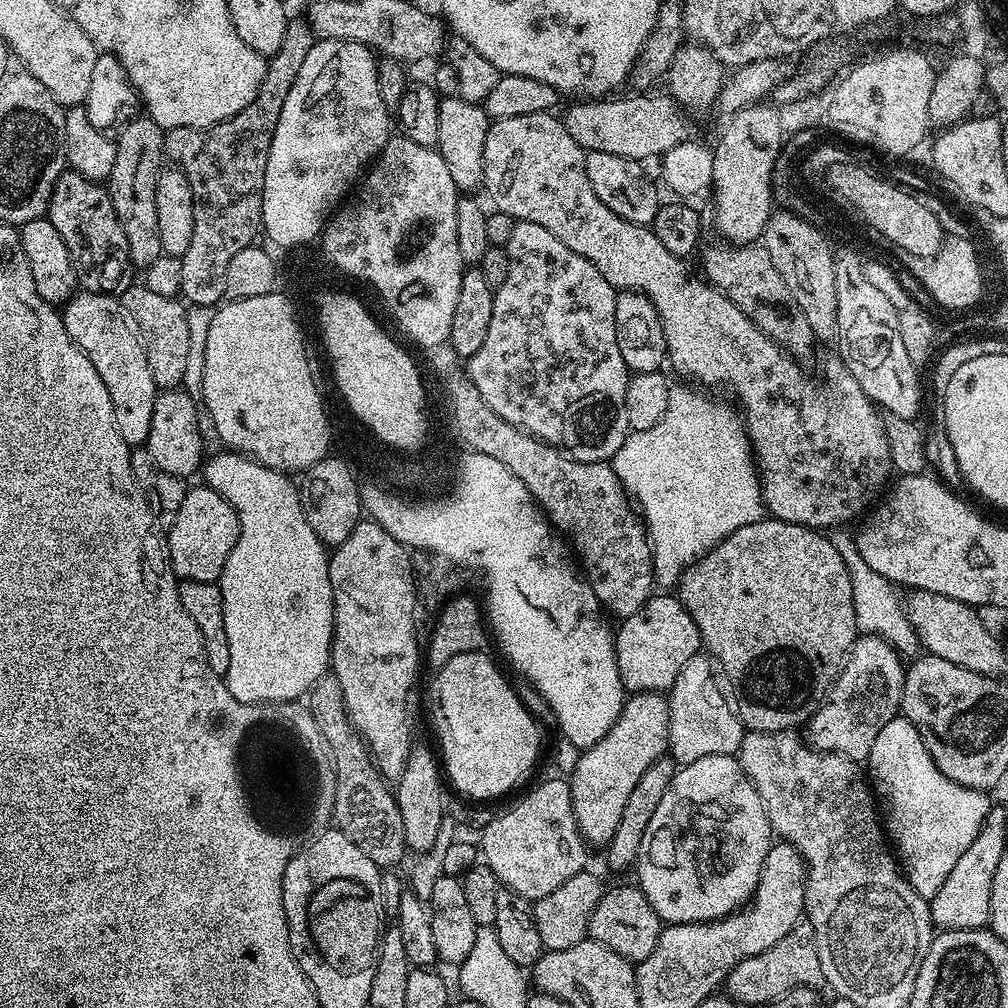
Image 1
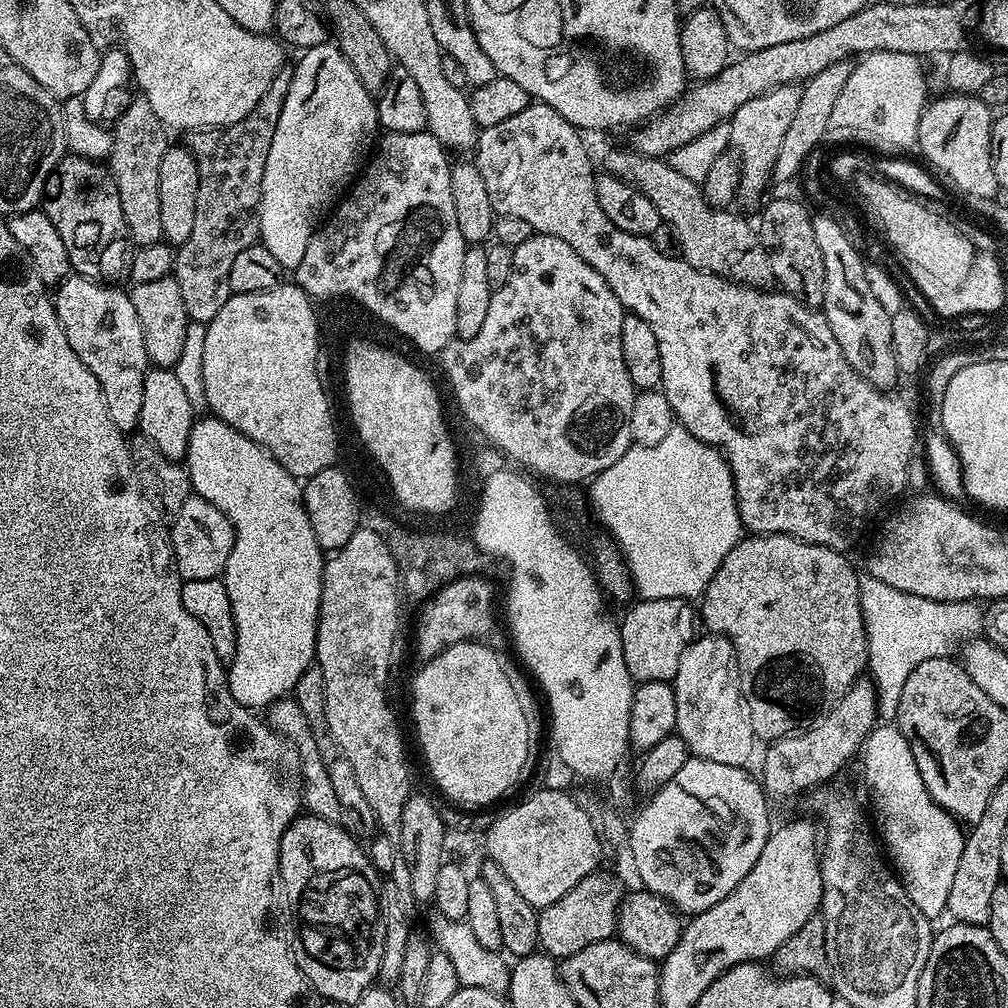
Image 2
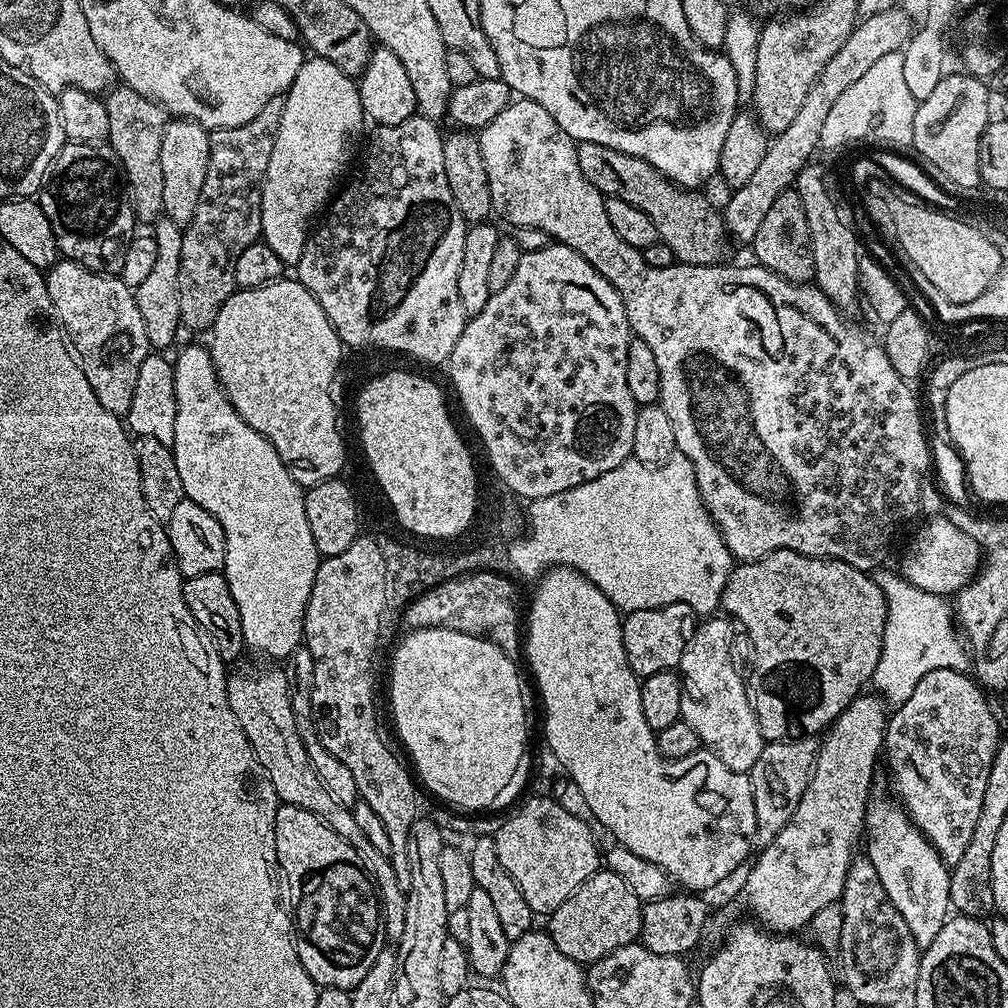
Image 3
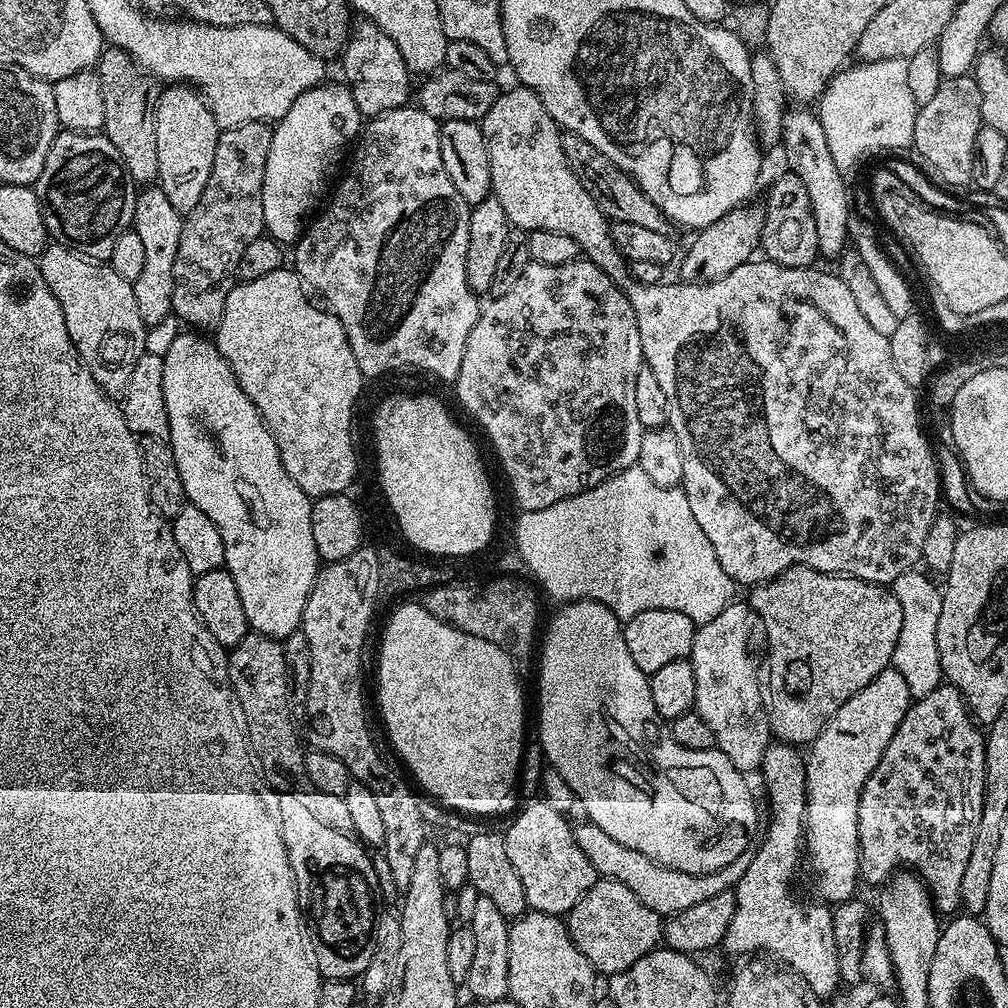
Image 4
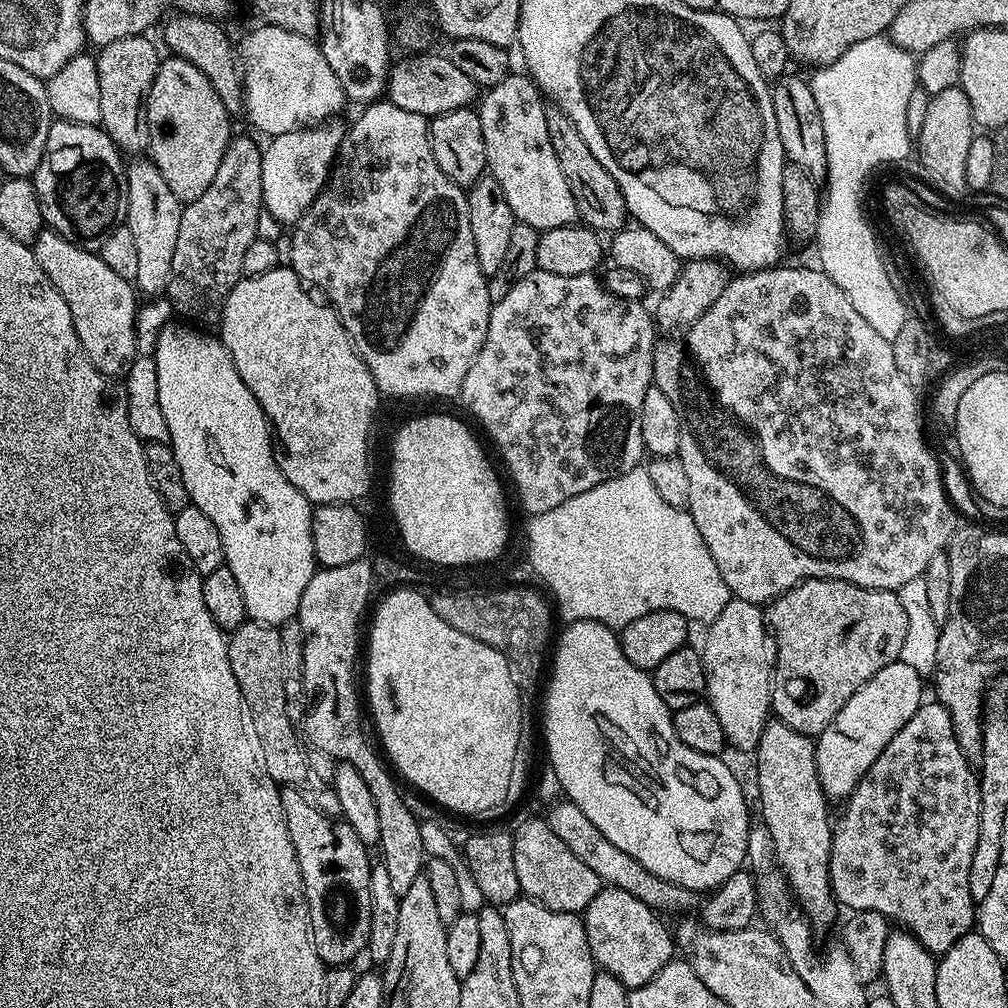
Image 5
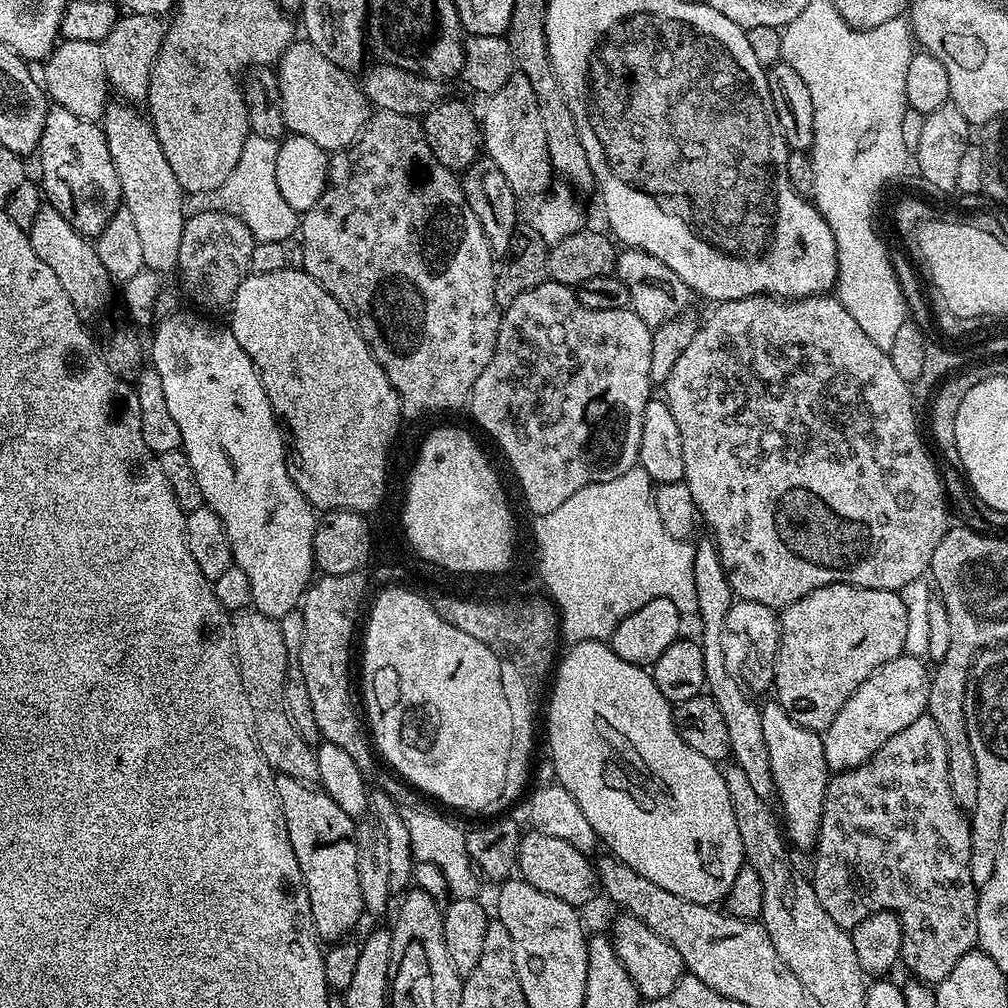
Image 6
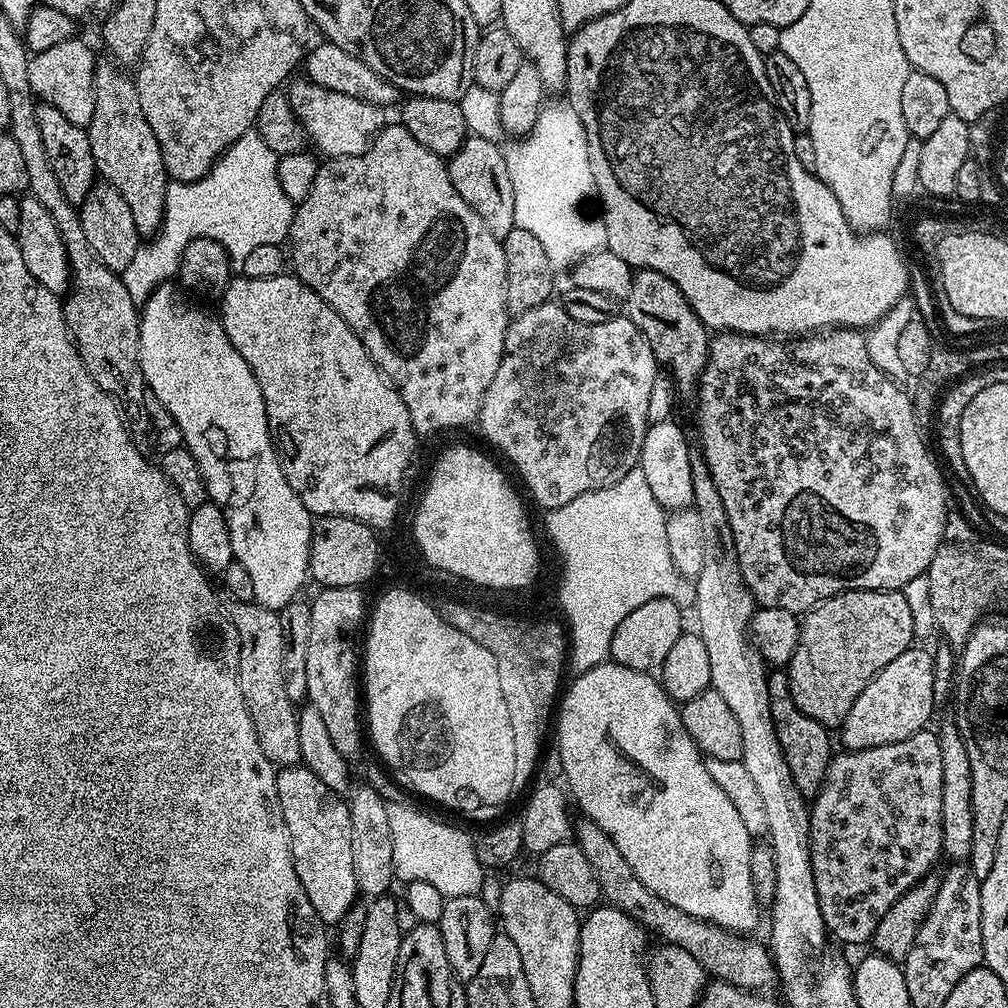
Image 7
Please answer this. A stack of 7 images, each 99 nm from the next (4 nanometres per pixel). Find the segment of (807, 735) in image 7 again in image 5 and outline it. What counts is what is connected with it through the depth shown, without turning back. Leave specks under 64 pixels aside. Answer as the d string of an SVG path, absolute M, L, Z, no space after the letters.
M775 718L769 719L768 725L762 730L762 738L756 747L754 759L756 759L756 788L760 791L759 819L770 830L777 865L784 873L795 903L811 923L816 926L832 924L836 920L836 912L838 913L838 905L832 894L830 882L833 821L830 816L828 820L830 801L818 782L816 746L813 737L803 736L798 730L786 726L786 722Z

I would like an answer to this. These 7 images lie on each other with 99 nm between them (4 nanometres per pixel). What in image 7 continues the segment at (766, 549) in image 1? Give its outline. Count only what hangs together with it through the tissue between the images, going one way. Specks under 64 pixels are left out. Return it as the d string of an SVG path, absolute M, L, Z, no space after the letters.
M853 590L839 592L829 600L821 600L811 612L803 617L800 625L800 641L794 654L787 661L788 685L793 702L814 722L824 728L836 730L850 714L850 706L862 694L865 686L878 675L898 654L914 644L914 618L910 618L910 605L900 590Z

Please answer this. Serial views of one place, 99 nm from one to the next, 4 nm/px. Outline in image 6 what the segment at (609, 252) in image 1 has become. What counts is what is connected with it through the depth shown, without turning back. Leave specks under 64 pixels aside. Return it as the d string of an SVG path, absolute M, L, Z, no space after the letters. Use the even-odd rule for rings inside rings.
M518 70L513 72L510 82L502 90L491 93L487 100L484 116L482 112L482 148L487 159L502 170L517 197L539 197L547 193L554 184L554 169L546 150L546 130L542 130L542 114L538 114L538 98L534 86L530 86L530 78ZM821 294L821 295L818 295L818 296L803 296L803 298L801 298L801 300L785 300L785 299L783 299L783 298L777 298L777 297L775 297L775 296L765 296L765 295L762 295L762 296L747 296L747 297L746 297L746 298L744 298L744 299L742 299L742 300L726 300L726 301L723 301L723 302L720 302L720 303L717 303L717 304L716 304L716 305L715 305L715 307L713 307L713 308L716 308L716 309L714 309L714 310L713 310L713 312L712 312L712 317L710 317L710 318L709 318L709 320L708 320L708 321L706 321L706 322L705 322L705 324L704 324L704 325L703 325L703 324L702 324L702 323L701 323L701 324L700 324L700 325L699 325L699 327L697 327L697 329L696 329L696 333L695 333L695 334L694 334L694 338L693 338L693 341L692 341L692 342L690 342L690 346L688 346L688 347L686 347L686 350L684 350L684 351L683 351L683 352L682 352L682 354L681 354L681 357L680 357L680 358L678 358L678 362L676 362L676 364L674 364L674 368L673 368L673 370L672 370L672 372L670 372L670 376L669 376L669 378L668 378L668 380L667 380L667 383L666 383L666 390L668 390L668 396L667 396L667 395L666 395L666 402L667 402L667 403L668 403L668 404L669 404L669 405L670 405L670 407L671 407L671 408L672 408L672 413L673 413L673 414L674 414L674 422L678 422L678 430L682 430L682 452L683 452L683 458L684 458L684 479L683 479L683 483L685 483L685 484L687 484L687 485L688 485L688 489L689 489L689 490L690 490L690 494L691 494L691 495L692 495L692 502L693 502L693 504L695 504L695 505L696 505L696 511L697 511L697 513L698 513L698 516L699 516L699 519L700 519L700 520L701 520L701 521L703 521L703 523L704 523L704 520L705 520L705 522L706 522L706 523L708 523L708 528L709 528L709 530L710 530L710 531L712 531L712 532L709 532L709 533L710 533L710 536L711 536L711 539L713 539L713 540L715 540L715 541L716 541L716 549L717 549L717 550L719 550L719 552L720 552L720 561L721 561L721 562L722 562L722 564L723 564L723 566L724 566L724 569L725 569L725 570L726 570L726 572L727 572L727 574L728 574L728 581L729 581L729 582L730 582L730 584L731 584L731 586L732 586L732 590L733 590L733 593L735 593L735 595L736 595L736 596L737 596L737 597L739 597L739 599L742 599L742 600L749 600L749 601L750 601L750 602L762 602L762 606L770 606L770 607L771 607L771 608L774 608L774 609L777 609L777 610L783 610L783 609L786 609L786 608L788 608L788 607L789 607L789 606L790 606L790 605L792 605L792 604L793 604L793 603L794 603L794 602L798 602L798 601L799 601L799 600L801 600L801 599L802 599L802 598L806 598L806 594L810 594L810 593L811 593L811 592L813 592L813 591L814 591L814 590L818 590L818 589L819 589L819 588L821 588L821 587L822 587L822 586L830 586L830 585L831 585L831 584L853 584L853 585L854 585L854 586L858 586L858 587L859 587L859 588L887 588L887 589L889 589L889 590L899 590L899 589L901 589L901 588L904 588L904 587L905 587L905 586L907 586L907 584L909 584L909 583L910 583L910 582L914 582L914 581L915 581L915 580L919 580L919 579L921 579L921 577L923 577L923 576L924 576L924 575L925 575L925 573L927 573L927 572L928 572L928 571L929 571L929 569L931 569L931 566L932 566L932 559L933 559L933 558L934 558L934 550L938 550L938 542L942 542L942 538L943 538L943 537L944 537L944 536L945 536L945 534L947 534L947 533L948 533L948 530L949 530L949 527L950 527L950 521L948 521L948 514L949 514L949 515L950 515L950 505L949 505L949 499L948 499L948 497L947 497L947 495L946 495L946 493L945 493L945 487L944 487L944 482L943 482L943 479L942 479L942 472L941 472L941 469L940 469L940 468L938 468L938 469L936 469L936 464L935 464L935 462L934 462L934 461L932 461L932 456L931 456L931 454L930 454L930 453L928 453L928 448L927 448L927 446L926 446L926 445L924 445L924 440L923 440L923 438L922 438L922 437L920 437L920 428L919 428L919 426L918 426L918 425L916 425L916 408L915 408L915 406L916 406L916 407L917 407L917 405L916 405L916 404L915 404L915 403L914 403L914 397L913 397L913 389L912 389L912 388L911 388L911 387L910 387L910 386L909 386L909 384L908 384L908 383L906 383L906 381L905 381L905 380L904 380L904 379L903 379L903 378L902 378L902 377L901 377L901 376L900 376L900 375L899 375L899 374L898 374L898 370L894 370L894 362L890 362L890 358L889 358L889 357L888 357L888 354L887 354L887 351L885 351L885 349L883 349L883 348L879 348L879 347L878 347L878 346L874 346L874 342L870 342L870 338L866 338L866 334L865 334L865 332L864 332L864 331L862 331L862 326L858 326L858 322L854 322L854 318L850 318L850 314L849 314L849 313L848 313L848 312L847 312L847 310L845 310L845 308L844 308L844 307L842 307L842 305L841 305L841 304L840 304L840 301L839 301L839 300L837 300L837 299L836 299L836 297L835 297L835 295L832 295L832 294ZM836 348L848 348L848 353L846 353L846 354L845 354L845 356L844 356L844 368L831 368L831 366L830 366L830 365L828 365L828 364L832 364L832 363L834 363L834 362L835 362L835 360L836 360L836 356L835 356L835 352L836 352Z

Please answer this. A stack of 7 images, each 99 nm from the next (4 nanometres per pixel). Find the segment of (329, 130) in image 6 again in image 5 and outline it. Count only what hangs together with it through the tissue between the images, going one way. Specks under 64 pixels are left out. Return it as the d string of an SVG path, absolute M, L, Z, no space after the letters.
M261 23L259 27L238 44L244 69L246 120L268 138L331 121L335 112L343 110L346 97L319 43L273 24Z

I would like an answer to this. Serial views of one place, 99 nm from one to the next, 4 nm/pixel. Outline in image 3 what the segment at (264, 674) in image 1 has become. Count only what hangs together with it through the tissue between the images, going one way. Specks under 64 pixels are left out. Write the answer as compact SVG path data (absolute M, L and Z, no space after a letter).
M192 344L189 348L184 348L180 352L180 357L175 357L174 367L174 390L176 391L176 426L175 438L171 444L174 462L178 462L178 475L182 477L182 490L185 497L194 502L198 502L222 526L226 534L226 558L222 569L226 582L230 586L230 594L234 594L234 602L238 606L238 614L242 618L242 634L244 635L245 649L261 652L264 656L273 656L280 660L291 657L297 648L301 647L304 638L304 611L308 605L308 599L314 586L316 571L322 559L320 551L314 546L314 534L310 534L310 522L306 522L306 506L304 505L305 489L300 487L300 483L292 477L292 469L282 462L278 450L270 446L270 442L258 430L254 430L242 419L234 410L234 406L220 391L220 382L216 378L216 367L212 364L212 354L207 347L199 348Z

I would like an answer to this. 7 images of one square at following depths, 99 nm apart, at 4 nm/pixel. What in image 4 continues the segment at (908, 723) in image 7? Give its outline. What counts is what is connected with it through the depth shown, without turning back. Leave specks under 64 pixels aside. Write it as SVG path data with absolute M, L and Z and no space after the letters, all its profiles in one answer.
M881 674L874 677L858 694L854 694L850 702L843 704L812 739L806 752L800 847L794 884L795 891L804 902L817 902L832 908L838 902L853 899L857 895L855 892L862 887L862 851L858 834L858 808L862 790L866 782L870 782L870 774L874 774L874 766L878 766L882 750L886 750L886 742L890 742L900 720L906 718L906 710L912 705L913 699L910 686L906 686L906 678Z

